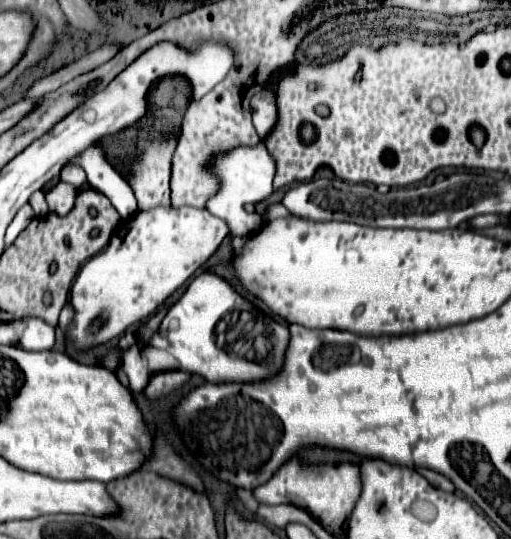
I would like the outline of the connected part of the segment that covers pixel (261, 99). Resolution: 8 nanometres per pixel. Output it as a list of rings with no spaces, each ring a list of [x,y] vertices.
[[[268,88],[262,89],[251,99],[251,107],[253,110],[252,120],[259,137],[263,139],[269,129],[273,129],[275,119],[277,119],[277,107],[275,107],[276,95],[275,91]]]

